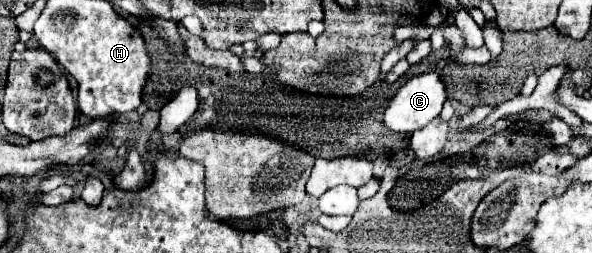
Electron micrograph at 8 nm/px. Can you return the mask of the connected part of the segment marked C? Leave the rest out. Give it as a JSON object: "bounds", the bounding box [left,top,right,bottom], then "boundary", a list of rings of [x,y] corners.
{"bounds":[384,73,446,133],"boundary":[[[434,73],[412,77],[384,111],[384,125],[394,133],[414,133],[440,115],[446,99],[446,87]]]}

